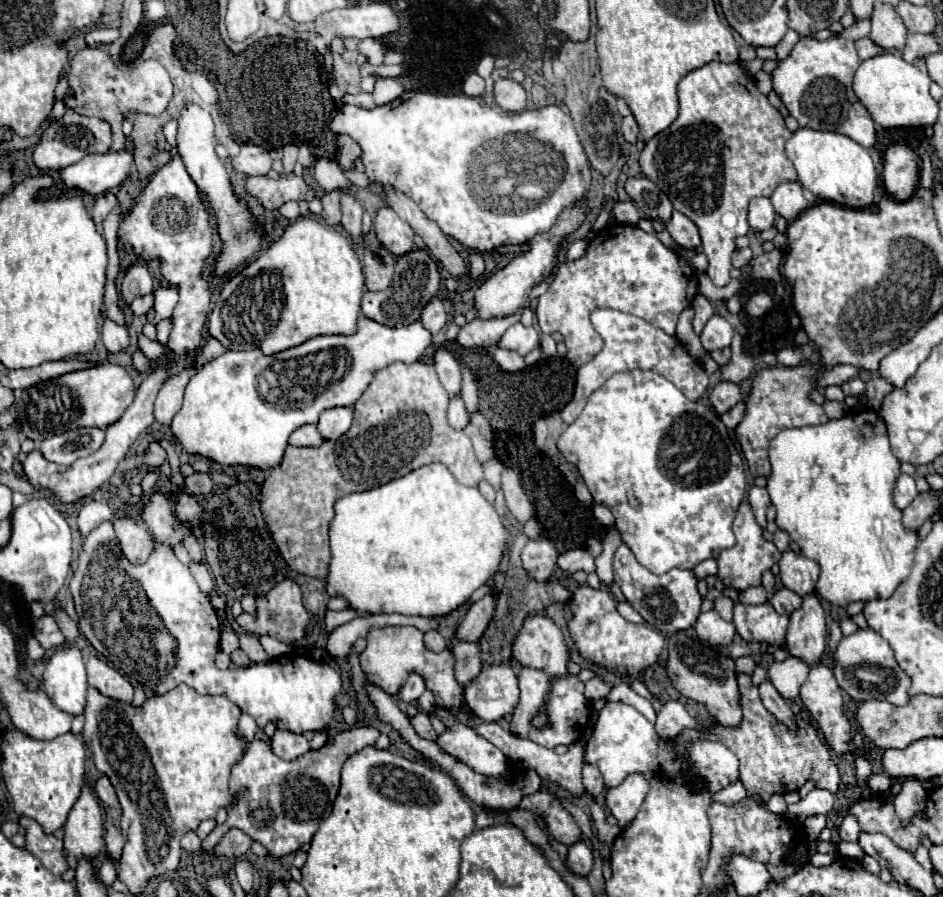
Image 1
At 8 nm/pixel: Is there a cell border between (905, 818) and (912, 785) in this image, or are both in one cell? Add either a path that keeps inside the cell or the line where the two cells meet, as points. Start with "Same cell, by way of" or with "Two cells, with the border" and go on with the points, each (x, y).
Same cell, by way of (908, 802)

